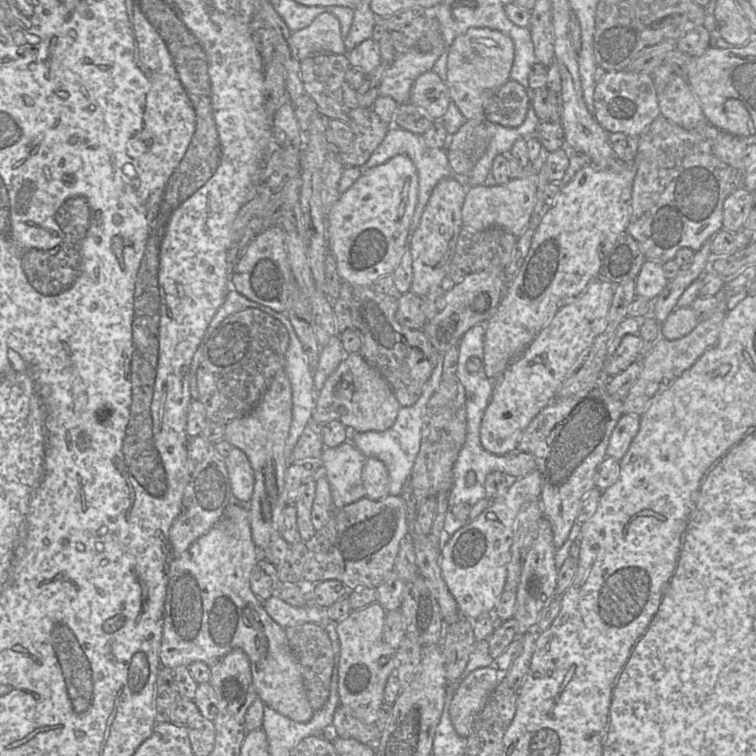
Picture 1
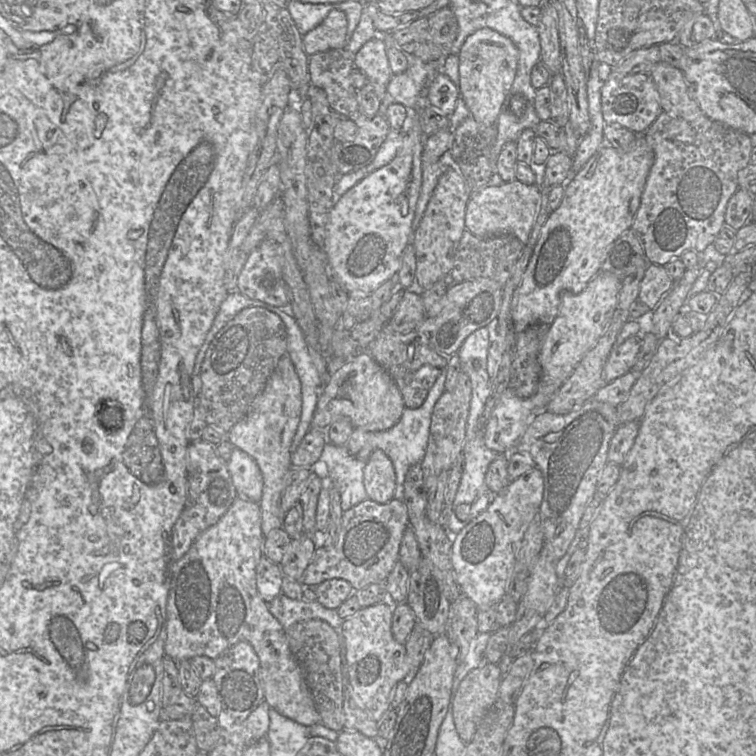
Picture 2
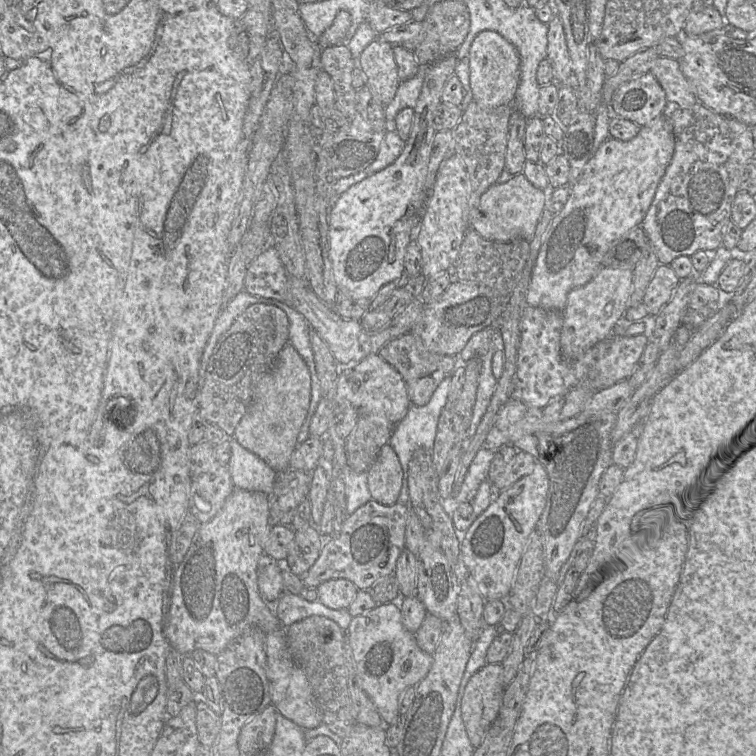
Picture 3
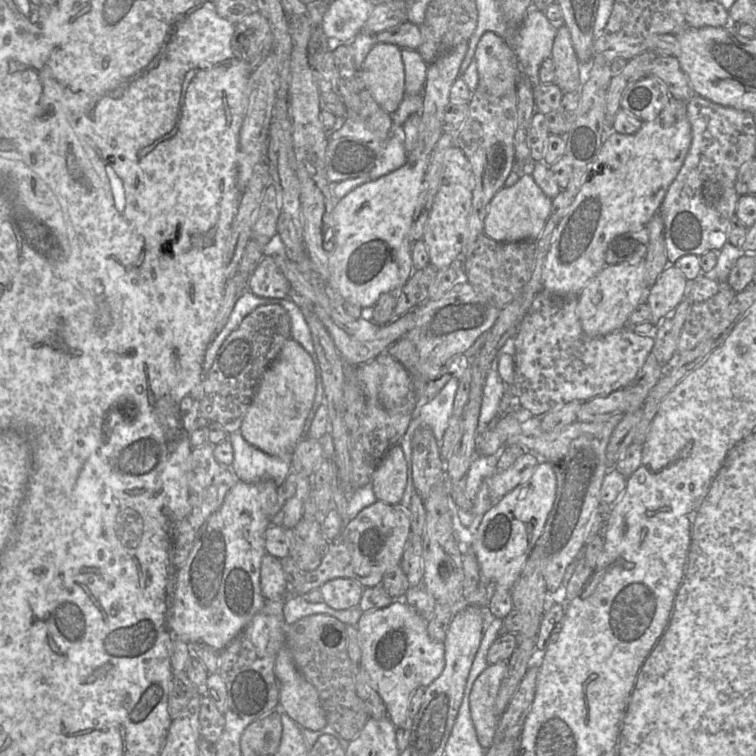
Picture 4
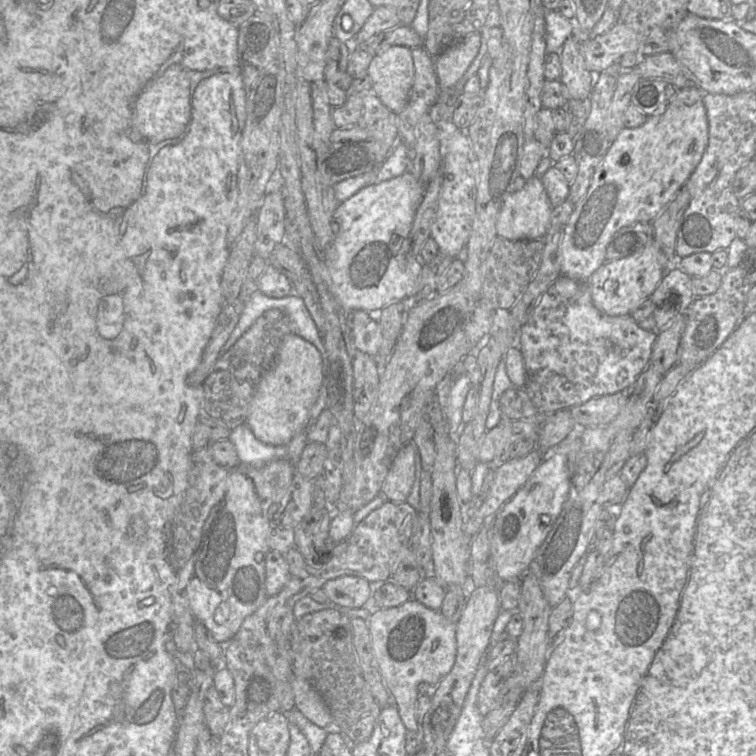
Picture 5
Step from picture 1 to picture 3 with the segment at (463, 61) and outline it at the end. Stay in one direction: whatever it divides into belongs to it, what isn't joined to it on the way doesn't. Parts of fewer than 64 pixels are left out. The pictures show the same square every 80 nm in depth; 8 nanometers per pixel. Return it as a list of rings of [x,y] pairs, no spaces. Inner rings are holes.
[[[484,30],[472,42],[467,59],[473,101],[483,108],[511,104],[519,84],[520,59],[515,47],[497,32]]]

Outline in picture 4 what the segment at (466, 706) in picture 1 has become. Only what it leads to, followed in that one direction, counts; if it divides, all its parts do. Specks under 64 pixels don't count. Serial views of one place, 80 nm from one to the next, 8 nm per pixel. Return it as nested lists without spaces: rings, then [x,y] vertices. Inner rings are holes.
[[[499,661],[488,667],[474,681],[470,695],[470,714],[480,745],[486,750],[492,743],[499,717],[495,715],[495,703],[502,680],[508,669],[507,661]]]

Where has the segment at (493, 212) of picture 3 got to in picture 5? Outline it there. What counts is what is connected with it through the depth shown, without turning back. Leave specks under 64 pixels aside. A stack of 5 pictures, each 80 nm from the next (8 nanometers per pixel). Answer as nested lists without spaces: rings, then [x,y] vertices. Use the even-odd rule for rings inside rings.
[[[534,175],[521,190],[505,198],[496,221],[497,235],[508,240],[543,239],[550,227],[552,209],[541,179]]]

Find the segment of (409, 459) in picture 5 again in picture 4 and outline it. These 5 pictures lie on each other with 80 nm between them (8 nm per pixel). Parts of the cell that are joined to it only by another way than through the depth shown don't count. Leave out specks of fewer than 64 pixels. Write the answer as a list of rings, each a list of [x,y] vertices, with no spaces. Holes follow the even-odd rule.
[[[400,445],[392,446],[378,463],[371,479],[377,500],[398,504],[407,485],[408,465]]]

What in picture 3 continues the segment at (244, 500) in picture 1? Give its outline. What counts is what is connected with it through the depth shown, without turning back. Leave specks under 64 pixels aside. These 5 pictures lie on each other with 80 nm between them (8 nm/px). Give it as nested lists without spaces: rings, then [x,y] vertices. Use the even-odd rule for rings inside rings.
[[[230,439],[231,457],[227,464],[234,487],[270,495],[274,488],[277,472],[262,459]]]

